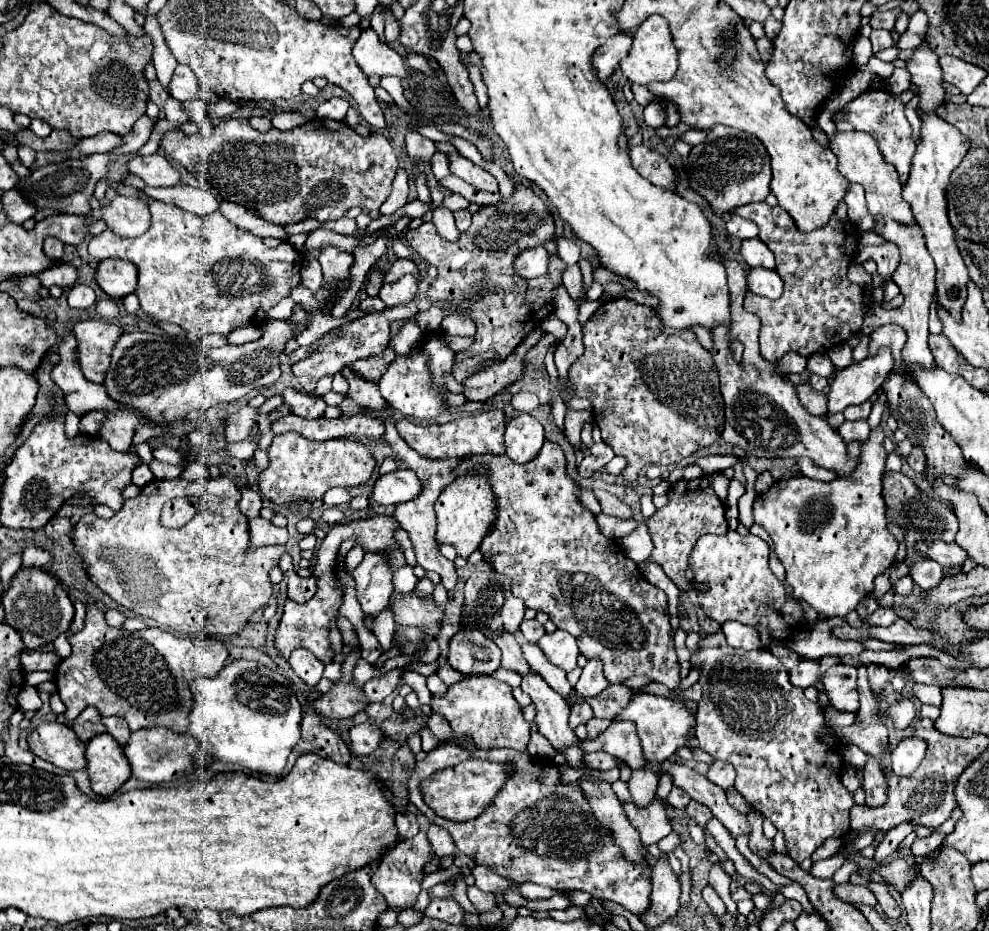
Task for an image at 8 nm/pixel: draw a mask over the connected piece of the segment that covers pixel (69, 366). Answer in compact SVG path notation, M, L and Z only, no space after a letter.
M70 332L58 346L60 362L52 370L52 380L64 392L66 408L78 416L84 416L92 410L102 410L102 412L124 410L126 404L114 402L102 384L92 384L90 380L84 378L80 366L76 364L78 360L74 356L74 350L76 350L76 340L74 334Z

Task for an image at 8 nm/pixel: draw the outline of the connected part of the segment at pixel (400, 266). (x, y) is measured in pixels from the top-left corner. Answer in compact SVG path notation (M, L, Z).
M397 259L384 275L384 283L394 282L404 274L418 274L419 276L420 272L414 262L406 259Z

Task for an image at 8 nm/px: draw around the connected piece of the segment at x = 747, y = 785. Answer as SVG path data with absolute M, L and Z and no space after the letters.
M722 630L700 638L696 652L690 658L692 668L700 670L700 688L702 698L696 710L696 738L700 748L712 754L718 760L730 762L736 770L734 788L746 798L746 802L764 814L776 830L784 832L788 856L796 860L796 864L804 862L812 856L816 848L824 844L826 838L844 838L850 834L848 812L856 804L854 794L844 788L840 772L842 772L842 756L838 744L828 744L820 736L820 730L826 728L824 710L810 702L804 696L802 688L796 688L790 682L788 672L780 666L780 660L760 648L760 650L738 650L726 644Z

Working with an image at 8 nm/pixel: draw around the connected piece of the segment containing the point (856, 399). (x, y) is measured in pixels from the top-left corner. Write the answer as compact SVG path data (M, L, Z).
M882 348L876 356L868 356L862 362L840 370L830 384L828 414L844 412L852 404L866 402L888 378L892 366L890 350Z

